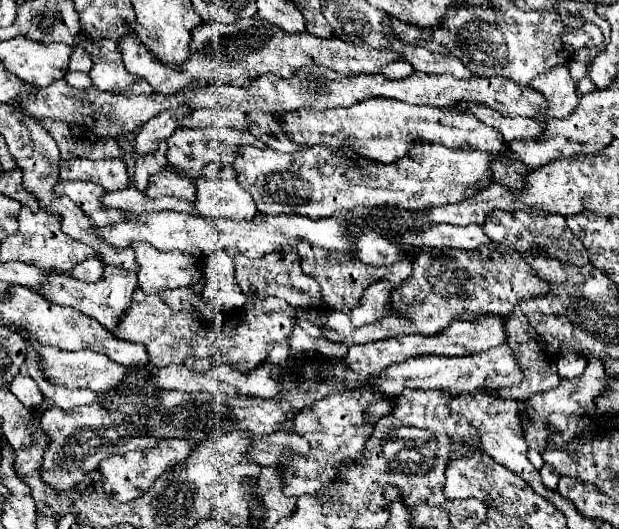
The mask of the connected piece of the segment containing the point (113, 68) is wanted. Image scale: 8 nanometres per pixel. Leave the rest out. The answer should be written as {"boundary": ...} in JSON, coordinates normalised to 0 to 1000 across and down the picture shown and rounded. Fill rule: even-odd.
{"boundary":[[[134,70],[134,85],[144,96],[150,112],[150,130],[144,134],[144,146],[150,153],[150,164],[173,176],[192,176],[192,180],[244,180],[244,161],[234,149],[225,149],[212,142],[199,127],[199,112],[192,104],[192,81],[189,74],[176,78],[153,78]]]}

